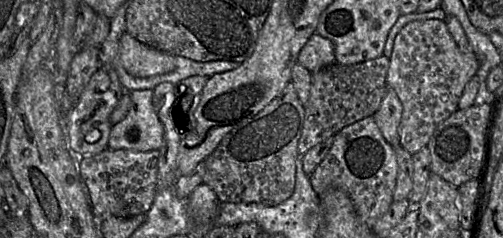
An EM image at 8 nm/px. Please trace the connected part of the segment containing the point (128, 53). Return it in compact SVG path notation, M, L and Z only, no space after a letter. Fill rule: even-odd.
M127 32L122 35L120 40L119 58L129 74L140 78L170 73L175 69L175 56L149 47Z

